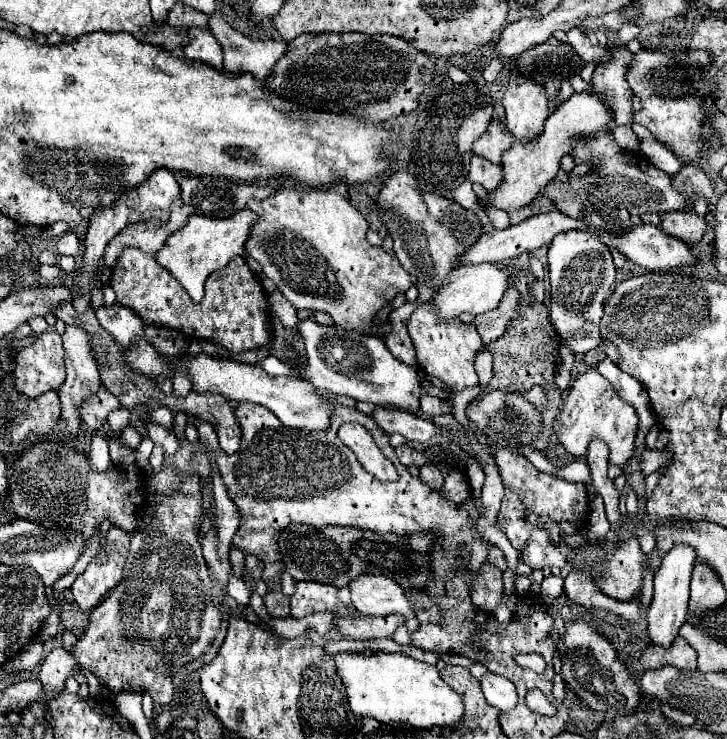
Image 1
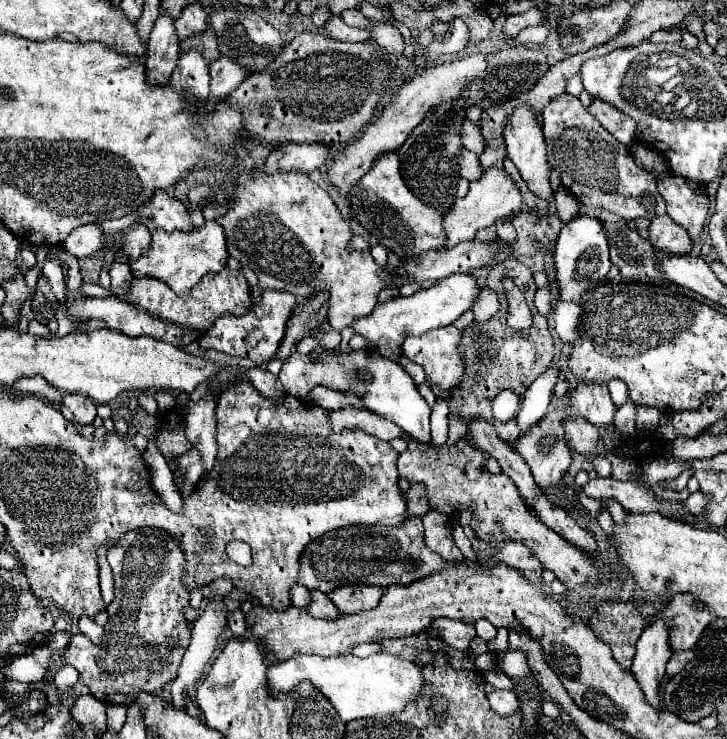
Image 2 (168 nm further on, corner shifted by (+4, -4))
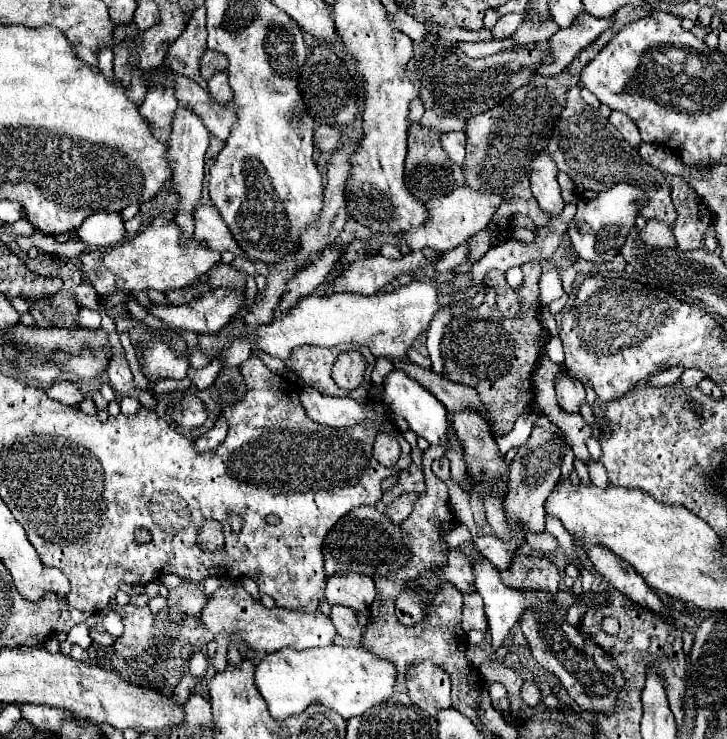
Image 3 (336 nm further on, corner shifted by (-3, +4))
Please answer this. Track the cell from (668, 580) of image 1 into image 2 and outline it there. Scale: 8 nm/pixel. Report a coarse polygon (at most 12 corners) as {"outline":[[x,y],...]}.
{"outline":[[647,624],[631,672],[647,702],[663,708],[659,686],[673,650],[669,624]]}

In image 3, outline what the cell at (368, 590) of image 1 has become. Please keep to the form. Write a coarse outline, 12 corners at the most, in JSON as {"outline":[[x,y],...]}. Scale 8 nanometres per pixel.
{"outline":[[338,572],[326,582],[328,604],[366,612],[376,598],[370,576]]}

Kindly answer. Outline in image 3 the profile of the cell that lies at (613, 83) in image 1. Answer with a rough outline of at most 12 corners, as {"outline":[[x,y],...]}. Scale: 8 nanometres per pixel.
{"outline":[[612,112],[610,124],[632,146],[640,146],[636,124],[622,112]]}

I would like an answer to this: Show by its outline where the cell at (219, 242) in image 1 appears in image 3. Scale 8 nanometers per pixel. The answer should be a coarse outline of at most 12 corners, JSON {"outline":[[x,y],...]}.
{"outline":[[156,216],[138,236],[82,256],[100,298],[178,290],[220,262]]}

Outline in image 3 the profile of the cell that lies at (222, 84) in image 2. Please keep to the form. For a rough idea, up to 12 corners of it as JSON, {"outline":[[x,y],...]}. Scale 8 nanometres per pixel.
{"outline":[[216,72],[208,92],[218,104],[232,100],[228,74]]}

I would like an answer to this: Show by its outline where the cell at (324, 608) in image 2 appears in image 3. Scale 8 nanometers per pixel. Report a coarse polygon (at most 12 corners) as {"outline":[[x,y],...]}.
{"outline":[[332,606],[332,622],[346,640],[362,642],[356,612]]}

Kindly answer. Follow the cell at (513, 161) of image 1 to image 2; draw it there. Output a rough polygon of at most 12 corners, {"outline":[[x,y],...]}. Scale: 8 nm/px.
{"outline":[[489,168],[445,214],[445,248],[523,208],[515,180]]}

